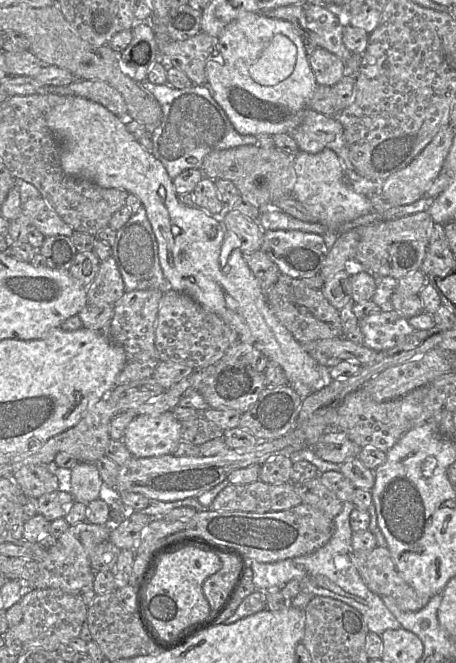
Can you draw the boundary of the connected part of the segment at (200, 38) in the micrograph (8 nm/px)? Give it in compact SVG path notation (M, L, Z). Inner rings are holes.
M199 32L182 41L170 40L163 49L161 62L183 71L194 85L206 85L206 63L217 47L218 38Z

